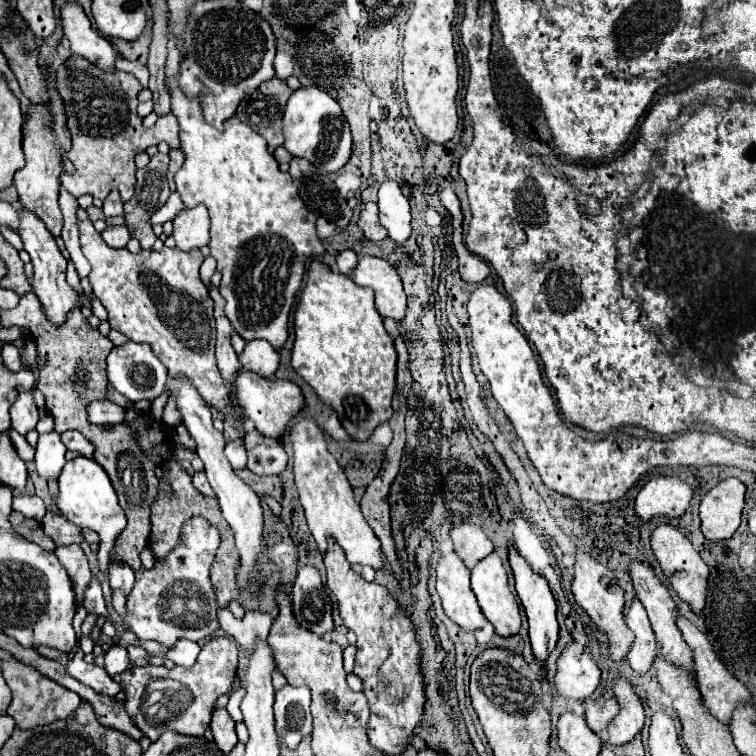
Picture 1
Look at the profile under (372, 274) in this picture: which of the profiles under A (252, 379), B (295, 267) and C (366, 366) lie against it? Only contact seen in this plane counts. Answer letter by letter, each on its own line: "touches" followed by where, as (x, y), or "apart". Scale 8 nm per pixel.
A: apart
B: apart
C: touches (373, 292)

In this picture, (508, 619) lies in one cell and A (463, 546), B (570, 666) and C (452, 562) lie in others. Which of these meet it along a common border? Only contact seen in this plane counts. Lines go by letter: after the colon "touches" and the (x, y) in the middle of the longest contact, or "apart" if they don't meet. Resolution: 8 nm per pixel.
A: touches (481, 559)
B: apart
C: touches (476, 598)

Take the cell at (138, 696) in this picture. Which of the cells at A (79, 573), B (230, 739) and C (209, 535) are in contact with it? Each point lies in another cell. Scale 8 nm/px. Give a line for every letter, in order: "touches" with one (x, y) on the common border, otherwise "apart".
A: apart
B: touches (210, 717)
C: touches (209, 639)

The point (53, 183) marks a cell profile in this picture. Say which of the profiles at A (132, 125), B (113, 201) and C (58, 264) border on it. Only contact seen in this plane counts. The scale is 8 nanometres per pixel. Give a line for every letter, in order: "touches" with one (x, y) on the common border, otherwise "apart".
A: touches (64, 115)
B: apart
C: touches (39, 220)

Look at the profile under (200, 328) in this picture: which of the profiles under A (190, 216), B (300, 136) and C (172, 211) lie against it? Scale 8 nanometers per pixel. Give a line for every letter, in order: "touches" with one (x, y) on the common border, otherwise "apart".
A: touches (187, 251)
B: apart
C: apart

